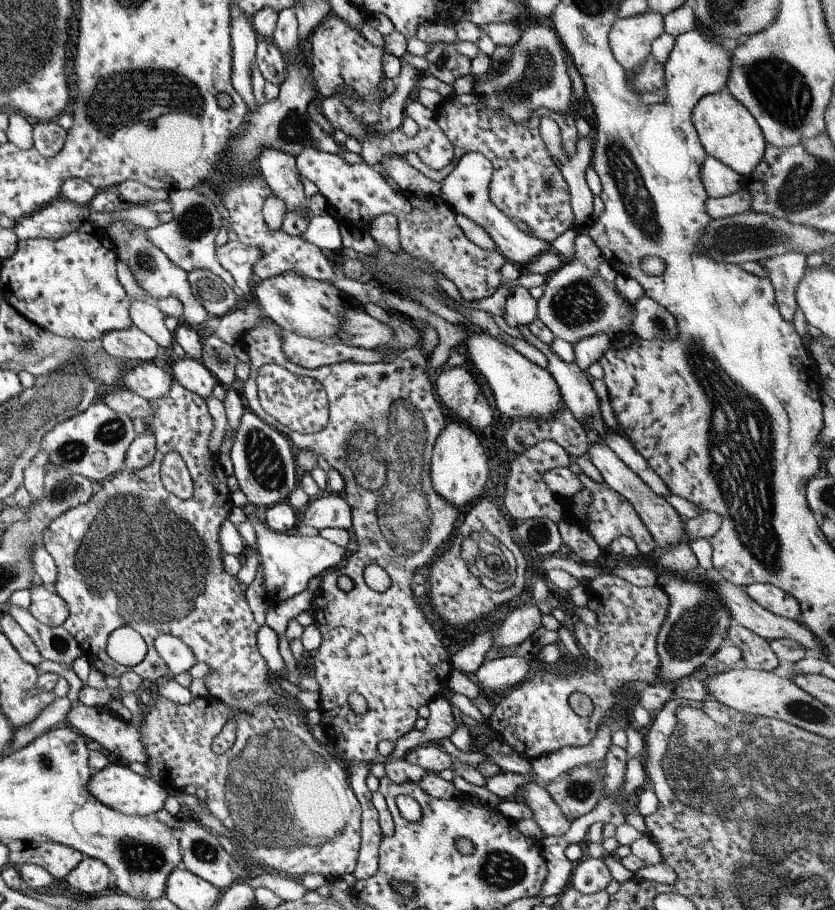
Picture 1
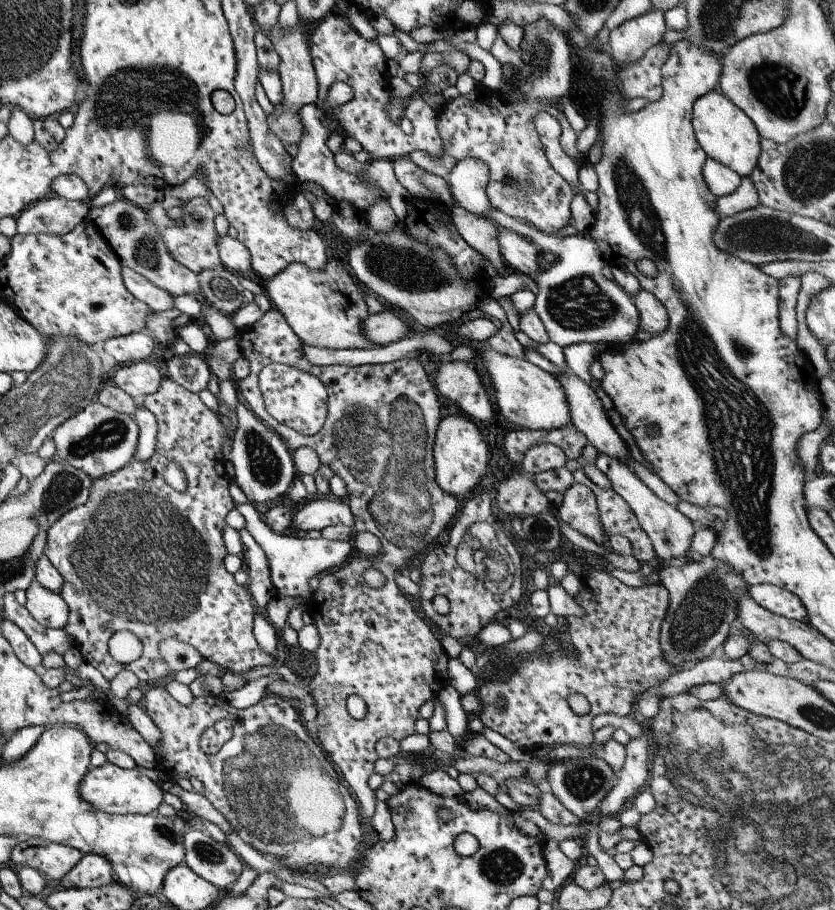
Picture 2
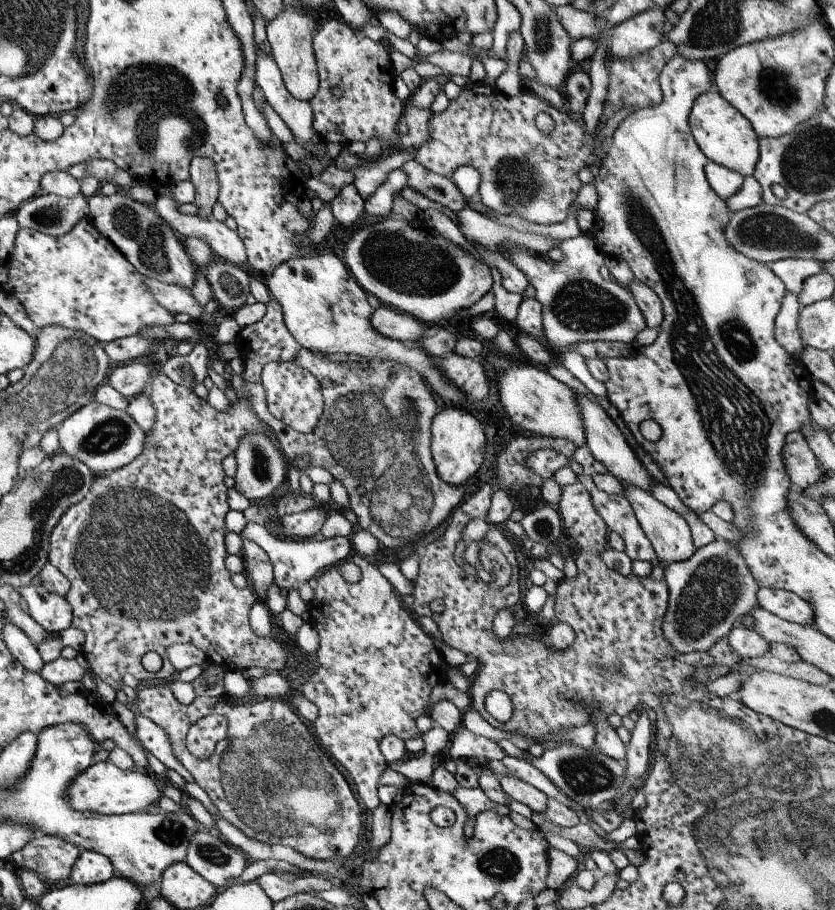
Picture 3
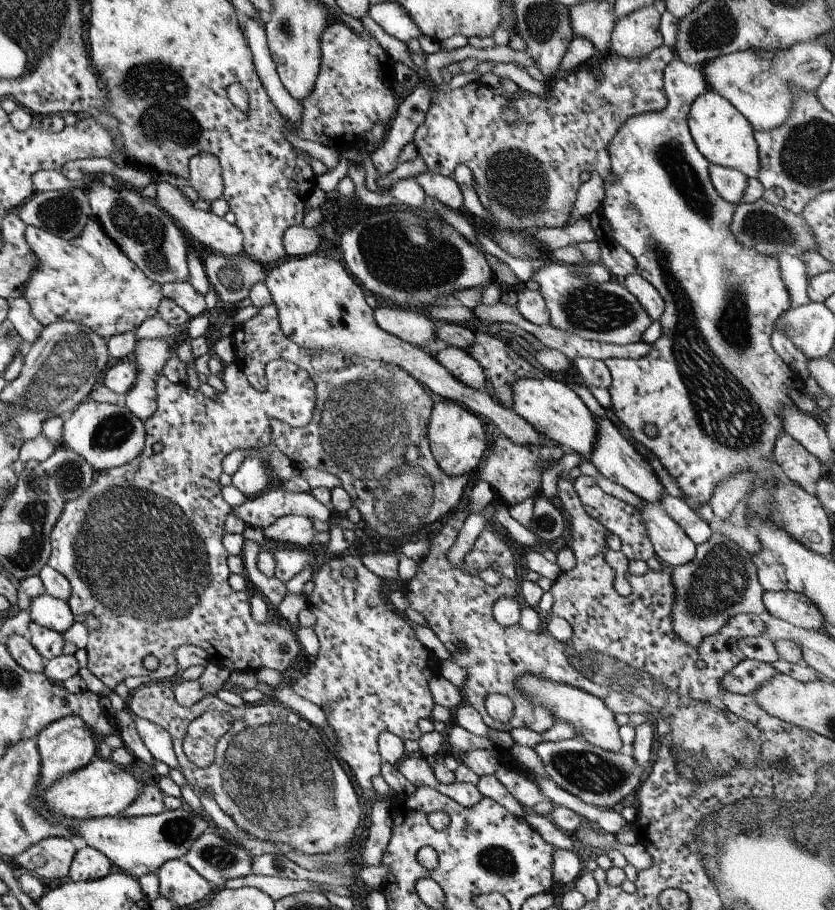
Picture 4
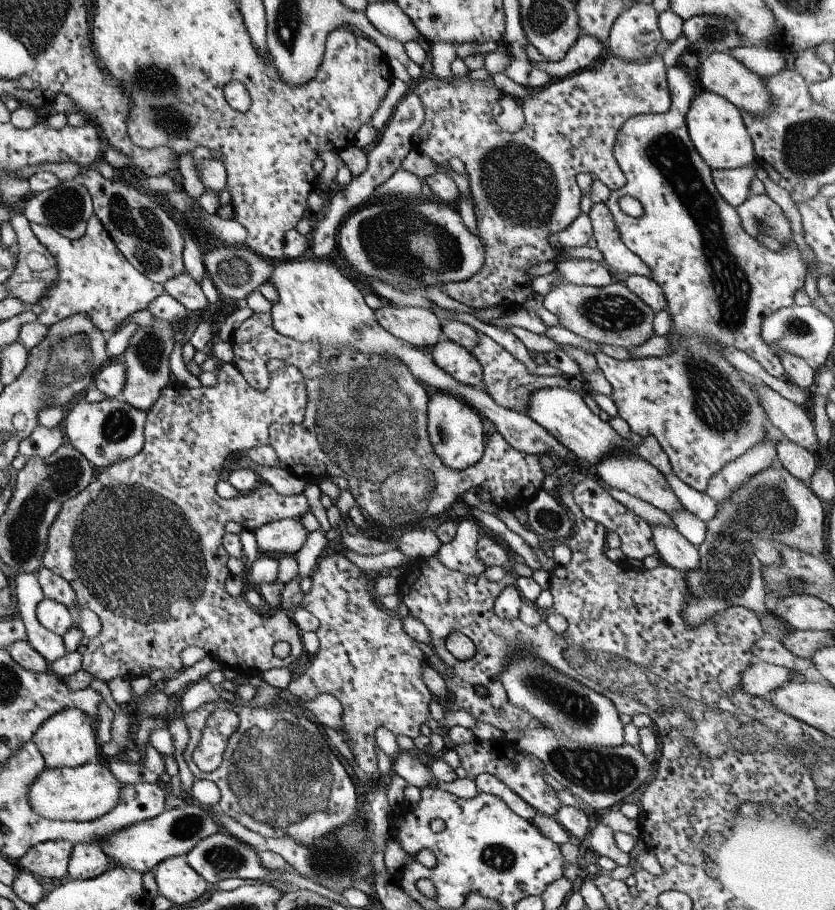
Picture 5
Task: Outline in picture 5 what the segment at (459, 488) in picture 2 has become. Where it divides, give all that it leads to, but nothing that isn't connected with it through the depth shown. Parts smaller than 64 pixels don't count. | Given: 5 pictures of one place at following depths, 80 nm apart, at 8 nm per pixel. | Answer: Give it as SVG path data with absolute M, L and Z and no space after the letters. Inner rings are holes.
M436 392L426 408L426 434L428 442L443 466L451 470L465 470L477 463L483 456L487 436L483 434L482 424L478 412L461 402L459 397L451 396L447 392Z

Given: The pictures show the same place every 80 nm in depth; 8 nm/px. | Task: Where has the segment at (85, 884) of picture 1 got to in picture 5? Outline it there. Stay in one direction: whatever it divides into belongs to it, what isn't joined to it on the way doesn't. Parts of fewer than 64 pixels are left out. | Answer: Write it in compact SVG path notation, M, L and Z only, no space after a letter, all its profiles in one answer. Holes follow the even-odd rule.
M76 843L72 846L67 876L72 881L81 881L103 874L111 867L108 858L99 850L97 843Z

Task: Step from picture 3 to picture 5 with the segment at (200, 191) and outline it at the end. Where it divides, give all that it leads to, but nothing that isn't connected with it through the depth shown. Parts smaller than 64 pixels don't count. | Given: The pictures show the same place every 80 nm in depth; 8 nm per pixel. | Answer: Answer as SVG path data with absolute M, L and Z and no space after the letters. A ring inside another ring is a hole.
M201 146L193 150L191 157L195 174L203 184L203 190L216 194L222 192L226 180L223 163L211 156L209 149Z

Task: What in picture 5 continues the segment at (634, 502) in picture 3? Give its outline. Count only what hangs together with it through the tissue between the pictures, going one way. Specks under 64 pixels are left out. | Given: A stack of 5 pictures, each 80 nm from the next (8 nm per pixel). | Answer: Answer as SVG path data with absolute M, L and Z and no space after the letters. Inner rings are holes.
M651 526L651 538L656 556L663 564L682 574L697 570L699 556L696 547L687 542L675 528Z

